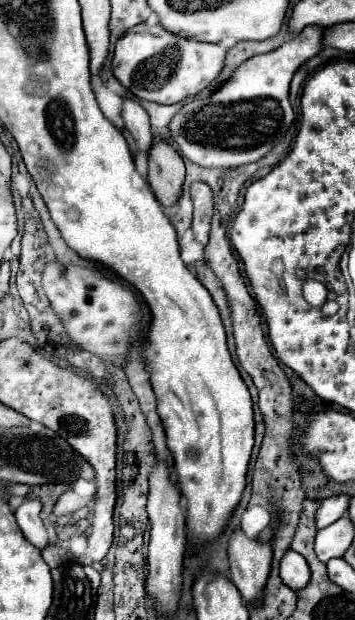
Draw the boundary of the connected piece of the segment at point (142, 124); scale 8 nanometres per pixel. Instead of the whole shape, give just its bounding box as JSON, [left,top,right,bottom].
[121,98,153,172]

